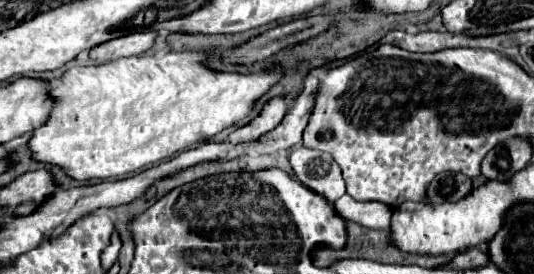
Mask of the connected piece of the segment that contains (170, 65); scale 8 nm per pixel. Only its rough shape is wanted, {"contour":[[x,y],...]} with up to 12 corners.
{"contour":[[200,53],[68,69],[30,157],[126,175],[246,119],[282,75]]}

